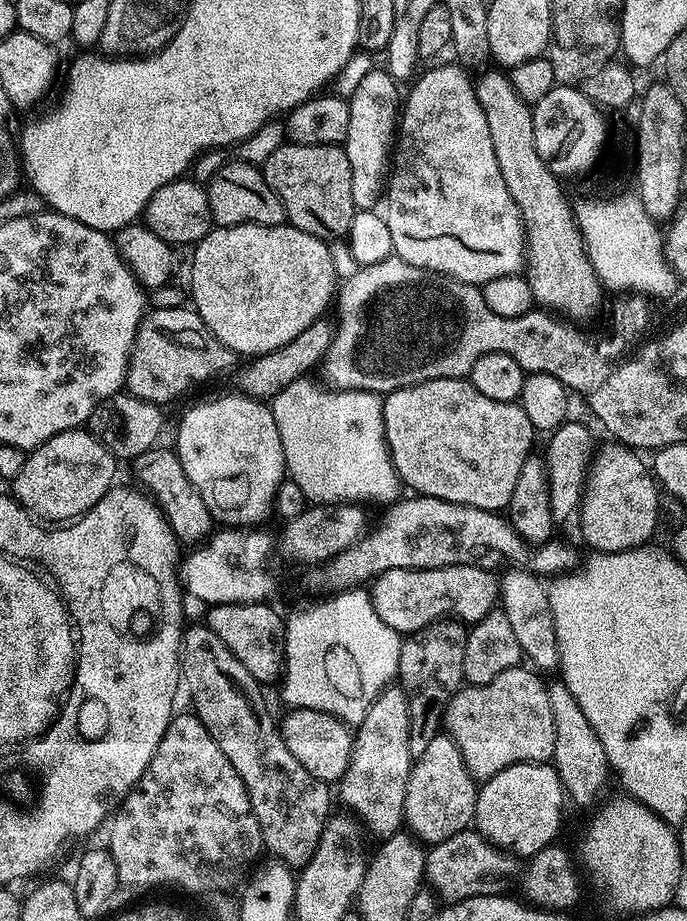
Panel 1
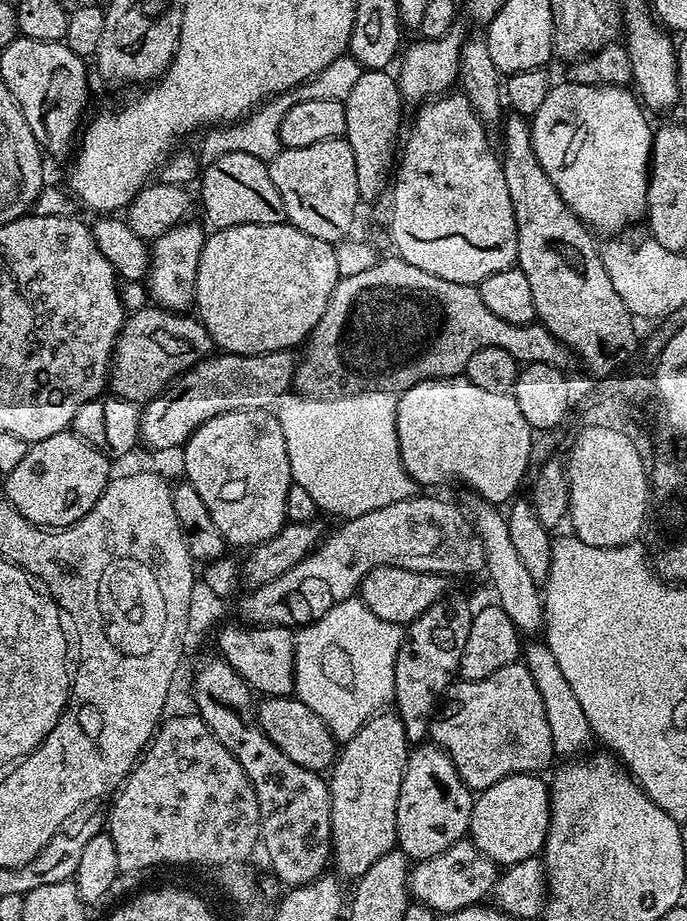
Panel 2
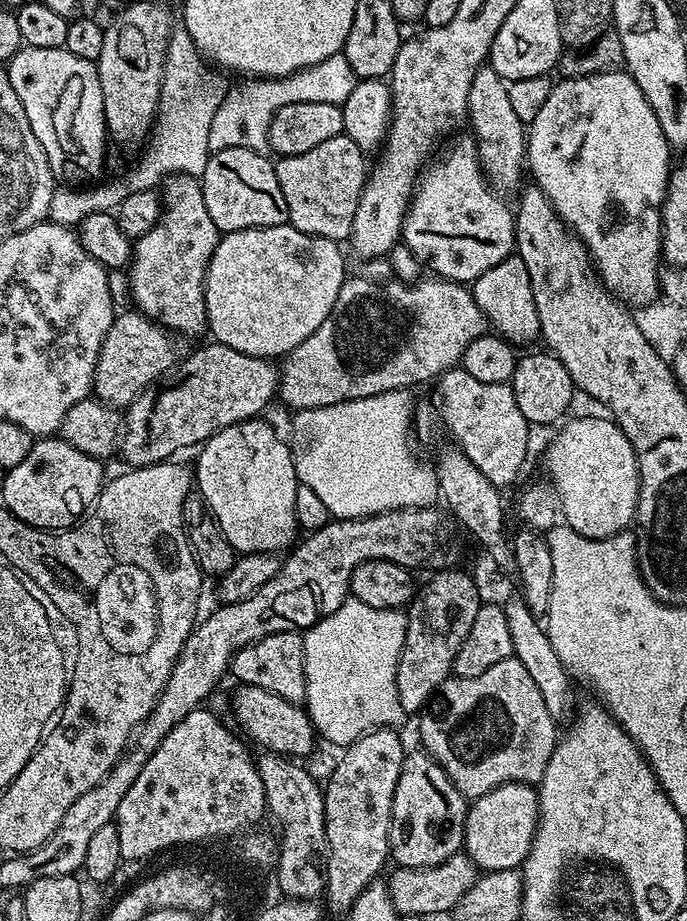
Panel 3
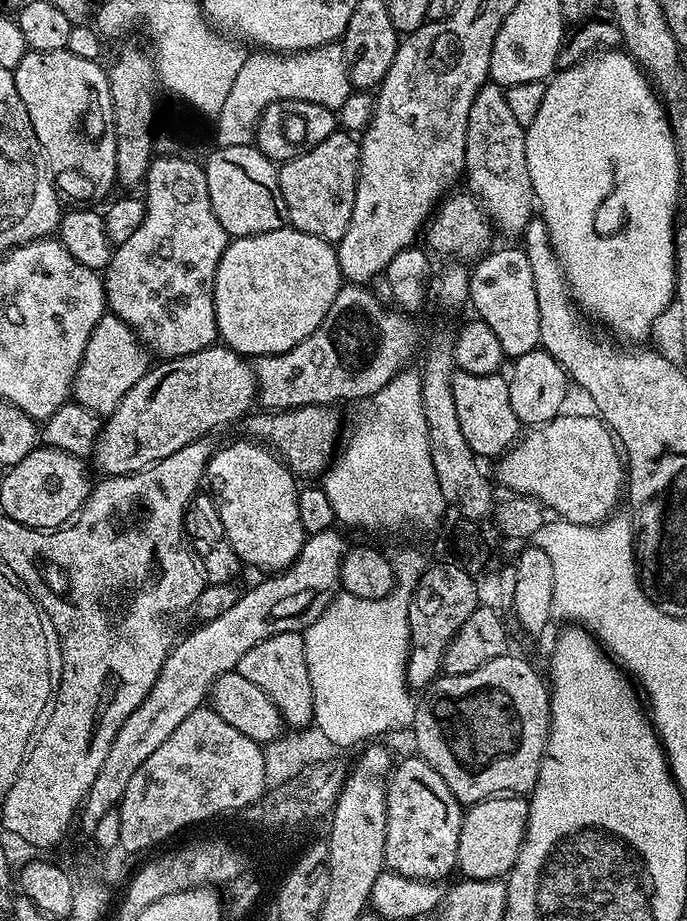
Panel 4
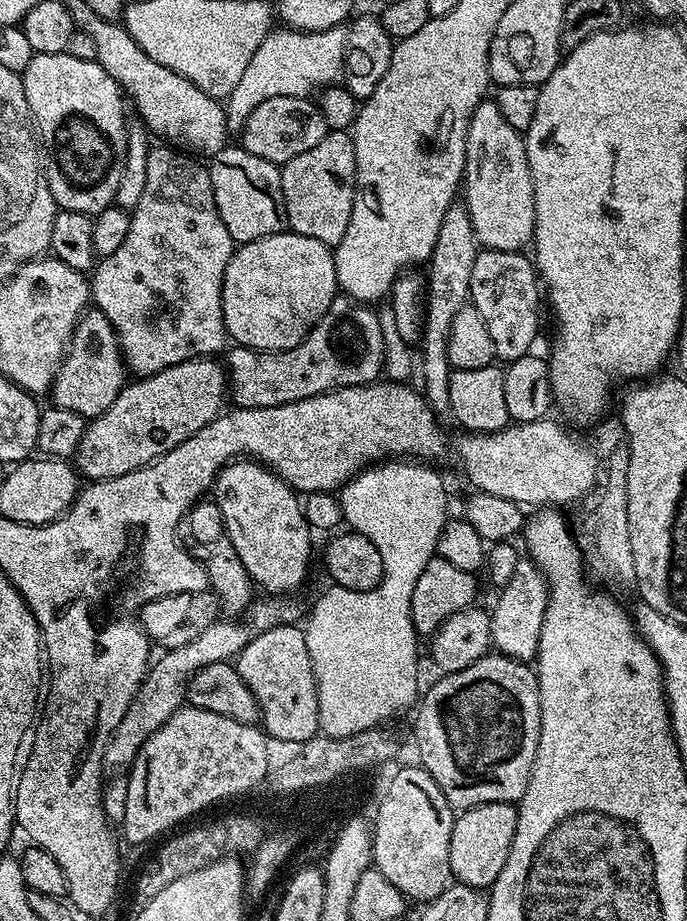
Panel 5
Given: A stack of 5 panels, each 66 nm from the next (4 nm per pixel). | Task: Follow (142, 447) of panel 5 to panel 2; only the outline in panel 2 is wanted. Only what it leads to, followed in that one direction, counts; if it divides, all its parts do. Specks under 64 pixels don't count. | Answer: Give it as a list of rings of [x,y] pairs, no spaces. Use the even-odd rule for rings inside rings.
[[[221,351],[180,373],[159,396],[147,401],[140,413],[140,438],[152,448],[176,448],[188,443],[210,418],[234,410],[271,409],[293,387],[297,357],[291,351],[239,356]]]

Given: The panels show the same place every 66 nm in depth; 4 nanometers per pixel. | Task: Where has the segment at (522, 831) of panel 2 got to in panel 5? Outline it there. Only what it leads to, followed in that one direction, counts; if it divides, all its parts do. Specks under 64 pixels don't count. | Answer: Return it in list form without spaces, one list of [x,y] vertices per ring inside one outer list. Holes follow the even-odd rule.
[[[506,802],[479,804],[465,808],[452,821],[450,834],[450,870],[455,883],[481,890],[491,889],[492,883],[502,874],[514,834],[518,826],[517,805]]]

